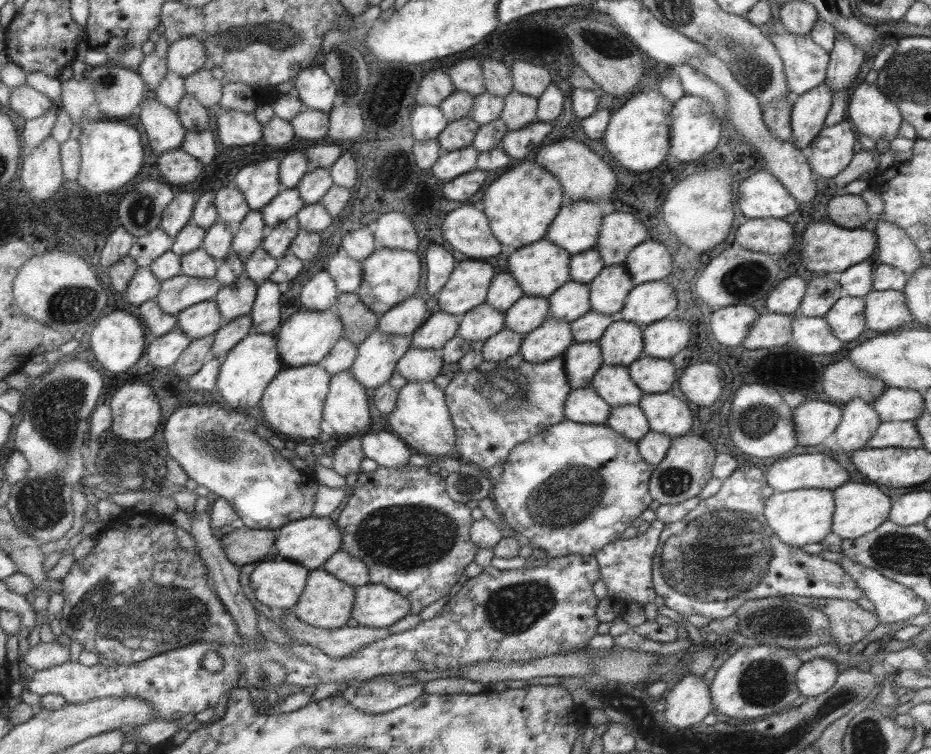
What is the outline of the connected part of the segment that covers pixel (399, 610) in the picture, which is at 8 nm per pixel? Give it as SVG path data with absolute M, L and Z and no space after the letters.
M368 583L355 587L352 616L360 625L388 628L411 614L411 602L385 584Z

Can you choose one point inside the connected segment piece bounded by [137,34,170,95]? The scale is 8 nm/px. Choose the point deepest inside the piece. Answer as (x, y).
(153, 69)

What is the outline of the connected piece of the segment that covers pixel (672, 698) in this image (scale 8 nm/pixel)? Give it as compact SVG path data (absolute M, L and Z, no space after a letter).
M688 672L682 680L670 684L664 699L664 720L680 730L702 723L710 710L714 710L710 685L706 684L704 675Z

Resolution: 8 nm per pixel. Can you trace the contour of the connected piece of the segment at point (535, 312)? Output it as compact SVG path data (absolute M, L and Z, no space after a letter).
M524 295L505 313L505 326L525 335L551 316L549 297Z

